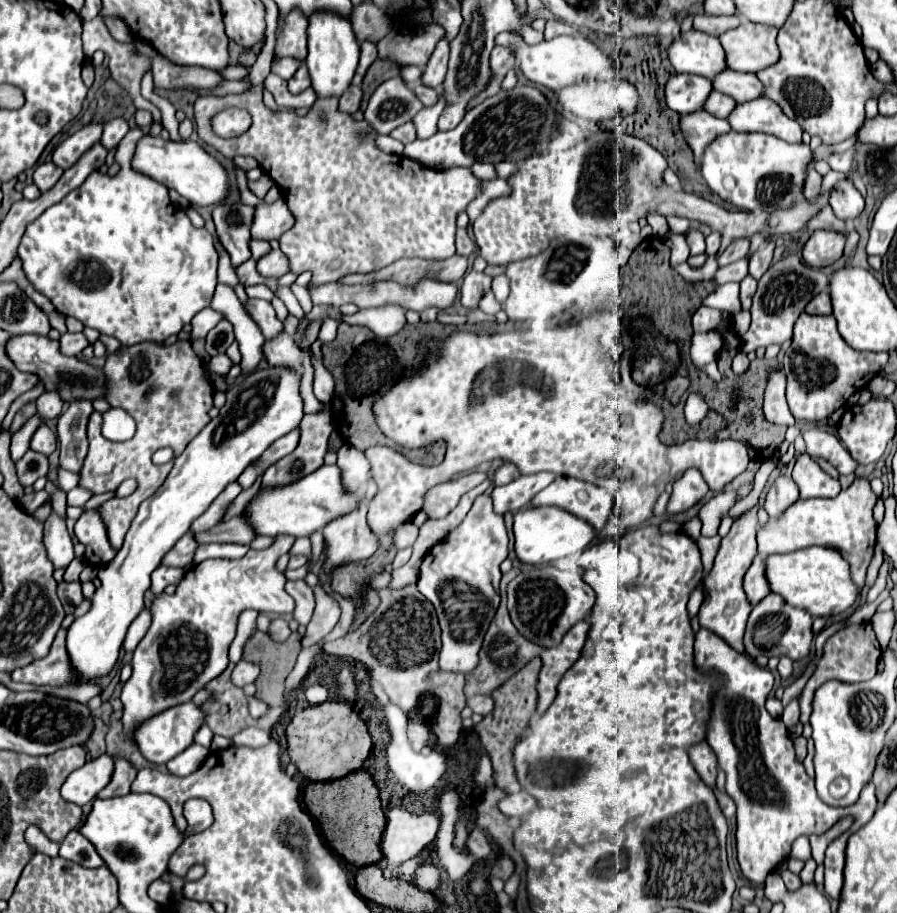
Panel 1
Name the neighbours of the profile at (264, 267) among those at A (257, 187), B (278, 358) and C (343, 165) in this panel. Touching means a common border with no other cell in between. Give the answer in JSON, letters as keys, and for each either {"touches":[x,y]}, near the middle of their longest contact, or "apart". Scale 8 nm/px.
{"A":"apart","B":"apart","C":{"touches":[286,257]}}

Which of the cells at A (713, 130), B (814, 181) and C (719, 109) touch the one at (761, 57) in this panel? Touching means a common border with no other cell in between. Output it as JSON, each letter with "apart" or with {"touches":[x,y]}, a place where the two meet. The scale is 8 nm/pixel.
{"A":"apart","B":"apart","C":"apart"}

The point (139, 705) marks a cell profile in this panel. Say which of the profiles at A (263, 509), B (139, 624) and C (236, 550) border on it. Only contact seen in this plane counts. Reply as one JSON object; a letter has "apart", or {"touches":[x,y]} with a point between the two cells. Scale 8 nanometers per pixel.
{"A":{"touches":[287,534]},"B":{"touches":[147,629]},"C":{"touches":[221,558]}}

